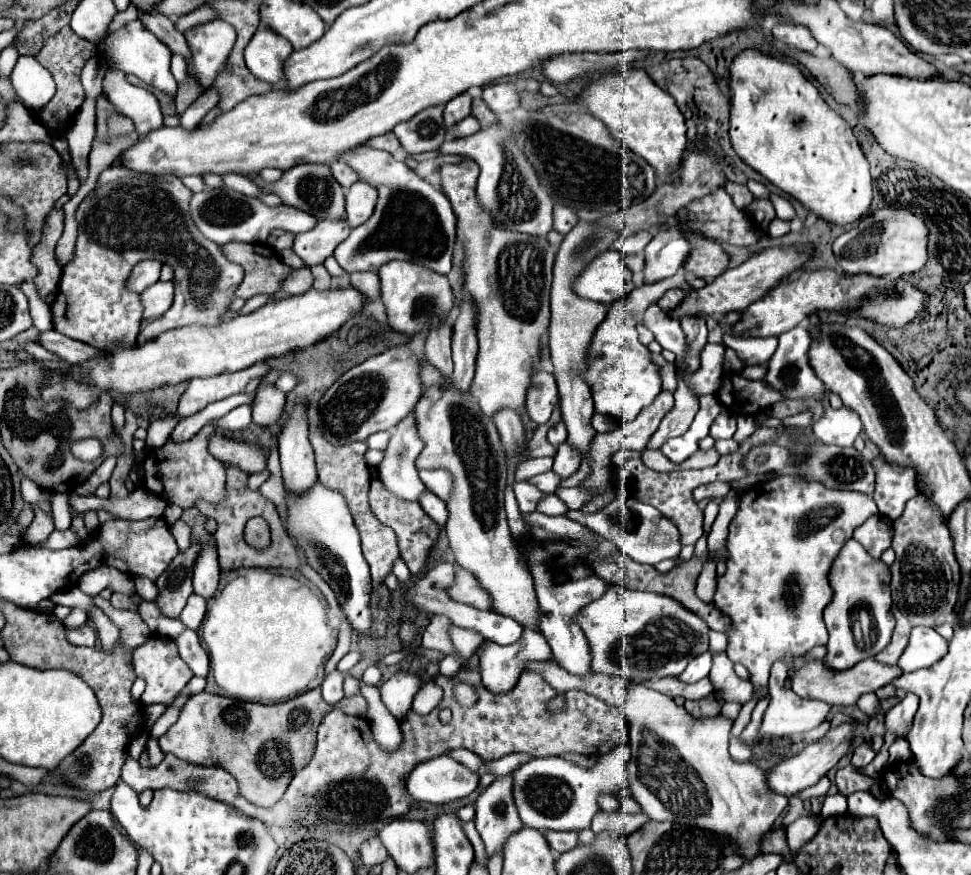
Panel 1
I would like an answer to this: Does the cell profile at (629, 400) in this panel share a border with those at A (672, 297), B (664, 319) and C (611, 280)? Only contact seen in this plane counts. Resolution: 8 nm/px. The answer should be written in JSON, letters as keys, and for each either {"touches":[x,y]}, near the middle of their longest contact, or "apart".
{"A":{"touches":[672,289]},"B":{"touches":[645,308]},"C":{"touches":[624,296]}}

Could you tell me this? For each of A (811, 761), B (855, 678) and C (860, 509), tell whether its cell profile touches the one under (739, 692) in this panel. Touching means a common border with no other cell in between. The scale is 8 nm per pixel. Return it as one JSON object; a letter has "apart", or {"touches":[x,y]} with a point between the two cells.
{"A":"apart","B":"apart","C":{"touches":[751,694]}}

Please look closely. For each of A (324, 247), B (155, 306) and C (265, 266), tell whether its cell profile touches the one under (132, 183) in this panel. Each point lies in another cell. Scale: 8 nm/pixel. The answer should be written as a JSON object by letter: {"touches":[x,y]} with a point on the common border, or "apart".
{"A":"apart","B":{"touches":[169,306]},"C":{"touches":[238,264]}}

